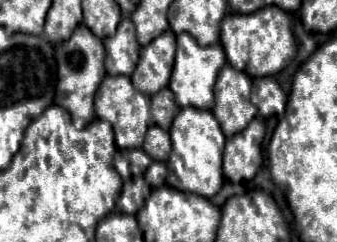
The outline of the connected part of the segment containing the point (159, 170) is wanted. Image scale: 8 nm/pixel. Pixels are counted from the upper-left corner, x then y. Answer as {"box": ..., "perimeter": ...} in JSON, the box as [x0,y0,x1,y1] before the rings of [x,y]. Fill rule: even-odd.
{"box":[144,161,168,187],"perimeter":[[[152,161],[150,169],[144,173],[144,177],[146,177],[146,181],[148,181],[150,187],[162,187],[166,183],[166,171],[168,171],[166,163]]]}

